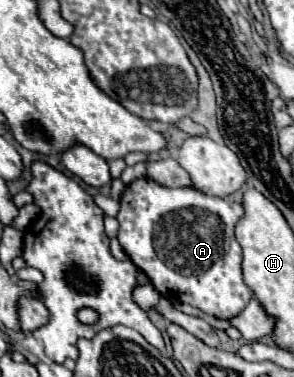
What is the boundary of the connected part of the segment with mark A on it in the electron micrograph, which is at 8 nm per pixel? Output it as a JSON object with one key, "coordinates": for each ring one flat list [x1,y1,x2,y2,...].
{"coordinates":[[139,178,131,182,121,196,117,238,133,264,149,276,151,284,163,298,171,300,173,294,175,302,187,302,207,314,229,320,237,316,251,300,251,290,243,282,241,274,241,246,233,234,235,224,243,218,243,214,243,206,237,202,227,202,195,188,165,188,153,180]]}

